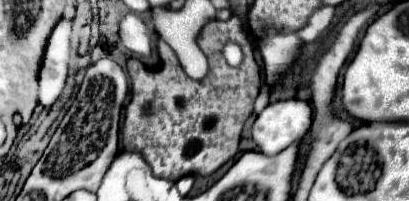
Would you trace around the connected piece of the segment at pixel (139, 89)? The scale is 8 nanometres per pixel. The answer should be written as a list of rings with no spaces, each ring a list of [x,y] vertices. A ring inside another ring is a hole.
[[[231,16],[229,20],[211,20],[199,34],[199,46],[209,58],[209,74],[203,80],[191,80],[183,68],[179,66],[179,60],[171,46],[163,40],[157,42],[157,52],[159,52],[159,62],[157,66],[149,68],[137,58],[127,60],[129,76],[131,76],[131,102],[125,108],[125,122],[123,122],[123,148],[125,150],[135,150],[143,154],[147,164],[151,166],[155,176],[161,176],[165,180],[177,182],[179,178],[187,174],[199,174],[199,176],[209,176],[217,168],[221,168],[229,158],[233,158],[239,152],[239,136],[243,130],[245,120],[253,112],[253,102],[259,94],[261,88],[261,72],[259,66],[253,58],[255,50],[255,36],[247,36],[245,30],[241,28],[241,20],[237,16]],[[227,42],[235,42],[243,50],[243,62],[237,68],[231,68],[225,58],[223,58],[223,46]],[[151,104],[151,114],[145,114],[145,106]]]

